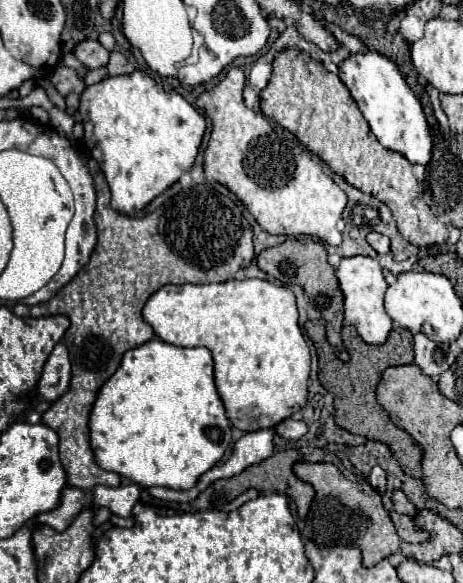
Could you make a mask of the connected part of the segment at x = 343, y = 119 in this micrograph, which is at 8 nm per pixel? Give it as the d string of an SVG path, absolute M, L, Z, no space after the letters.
M281 51L273 61L273 77L261 91L261 111L297 135L309 151L319 155L331 171L345 177L349 185L383 201L393 211L397 229L405 241L415 247L443 245L447 241L447 227L431 213L429 205L421 201L413 165L375 139L349 89L335 73L323 69L321 61L311 59L305 51Z

